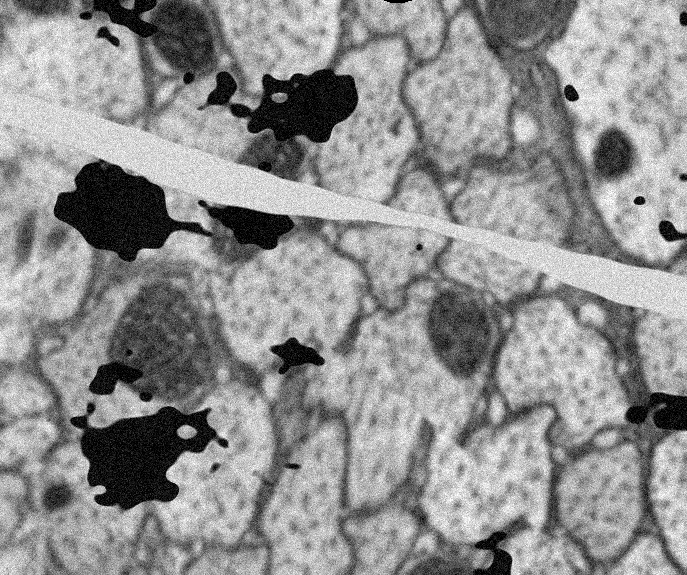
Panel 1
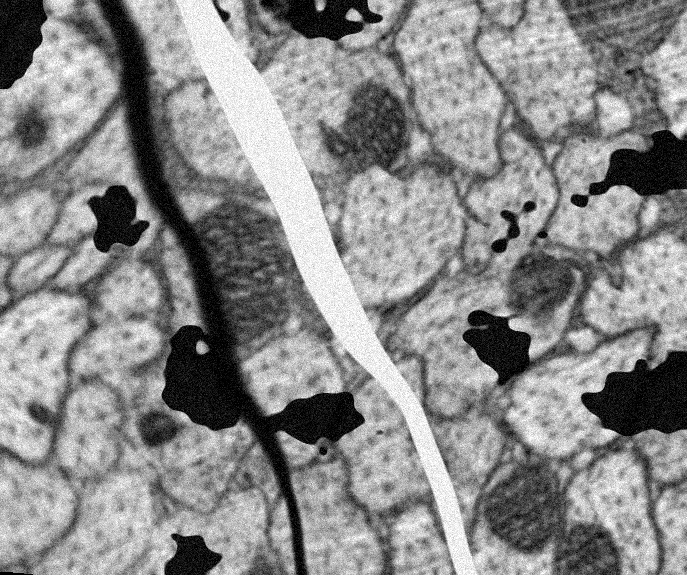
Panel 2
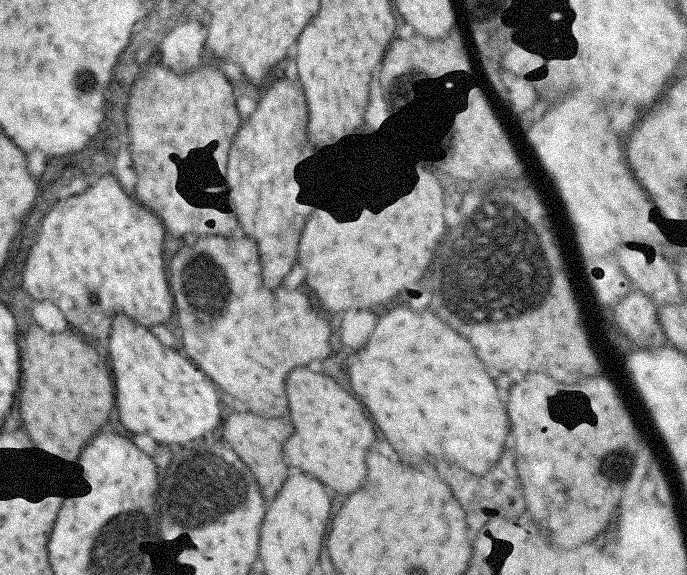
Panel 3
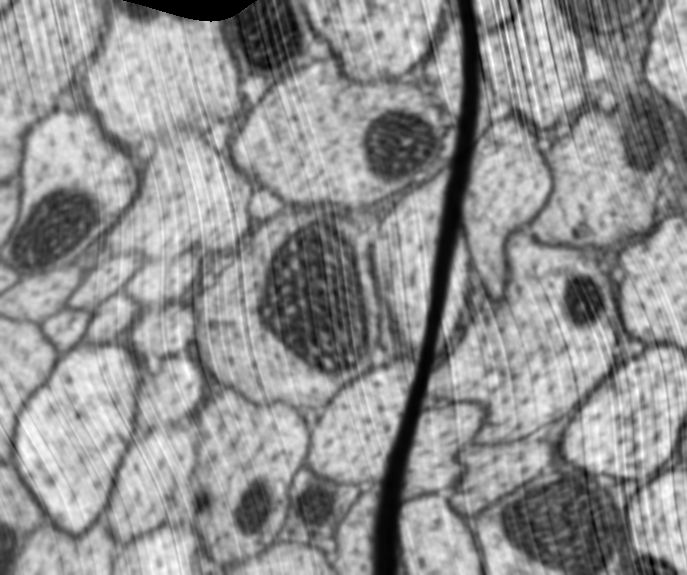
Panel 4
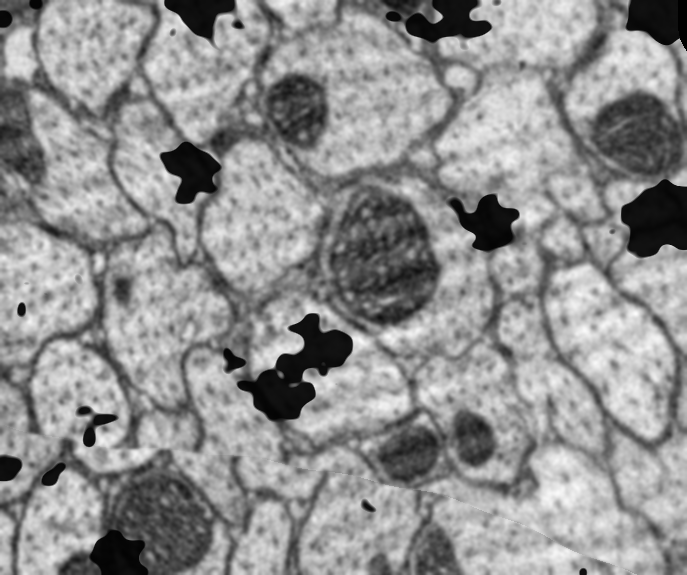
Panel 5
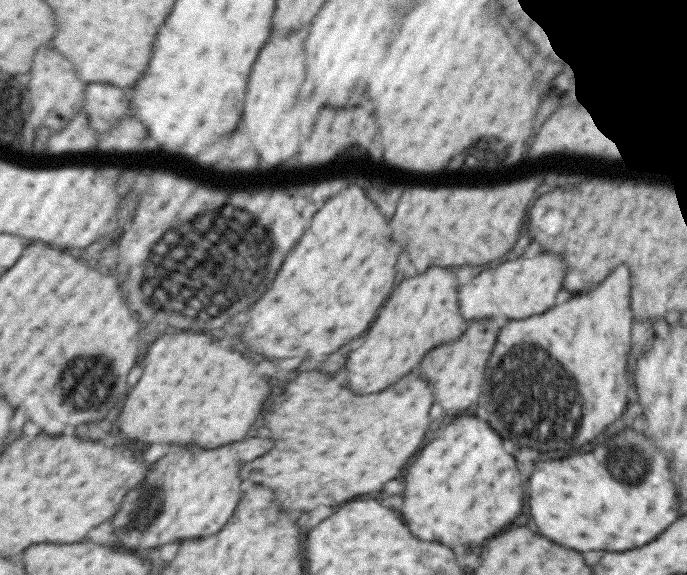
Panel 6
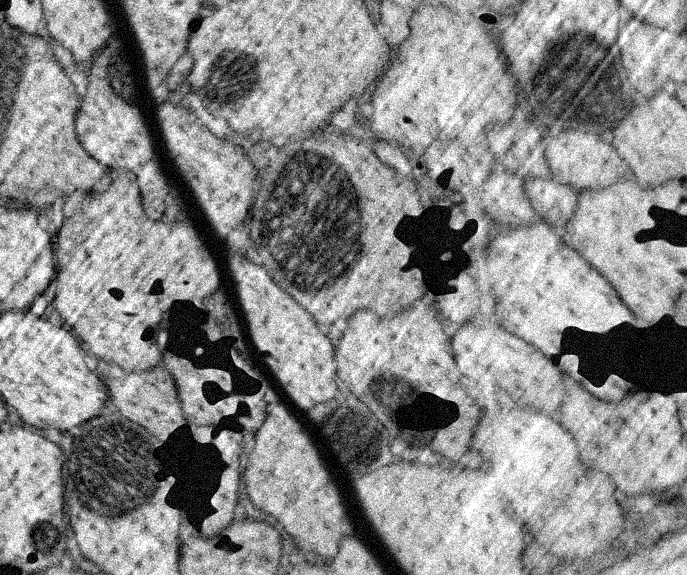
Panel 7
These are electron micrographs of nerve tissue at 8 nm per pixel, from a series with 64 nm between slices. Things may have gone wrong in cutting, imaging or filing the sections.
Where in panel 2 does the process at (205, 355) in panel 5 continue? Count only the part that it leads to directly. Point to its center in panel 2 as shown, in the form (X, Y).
(377, 441)

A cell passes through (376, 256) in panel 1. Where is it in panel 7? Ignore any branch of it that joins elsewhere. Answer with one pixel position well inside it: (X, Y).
(125, 119)

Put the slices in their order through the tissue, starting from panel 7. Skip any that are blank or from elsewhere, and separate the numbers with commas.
7, 6, 5, 4, 3, 2, 1

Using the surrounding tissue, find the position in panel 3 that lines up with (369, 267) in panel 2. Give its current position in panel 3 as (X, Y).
(395, 273)

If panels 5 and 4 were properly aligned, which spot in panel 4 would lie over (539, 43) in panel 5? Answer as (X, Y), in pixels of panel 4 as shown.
(149, 105)

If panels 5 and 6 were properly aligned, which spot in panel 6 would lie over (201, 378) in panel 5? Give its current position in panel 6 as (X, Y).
(390, 359)

